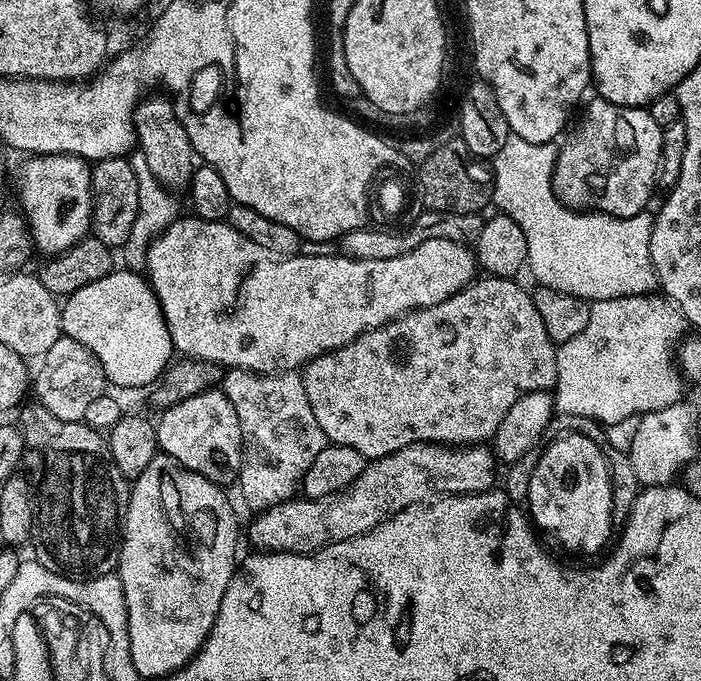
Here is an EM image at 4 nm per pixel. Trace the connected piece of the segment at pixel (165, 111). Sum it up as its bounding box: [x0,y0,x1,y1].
[132,96,194,190]

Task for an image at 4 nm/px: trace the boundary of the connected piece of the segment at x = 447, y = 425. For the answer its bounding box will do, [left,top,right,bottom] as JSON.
[302,275,556,462]

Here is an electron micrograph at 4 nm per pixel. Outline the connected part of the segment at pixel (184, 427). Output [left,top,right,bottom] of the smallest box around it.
[156,387,244,486]

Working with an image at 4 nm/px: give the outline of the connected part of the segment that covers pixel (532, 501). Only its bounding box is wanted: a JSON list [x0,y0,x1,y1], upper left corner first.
[526,430,614,556]

